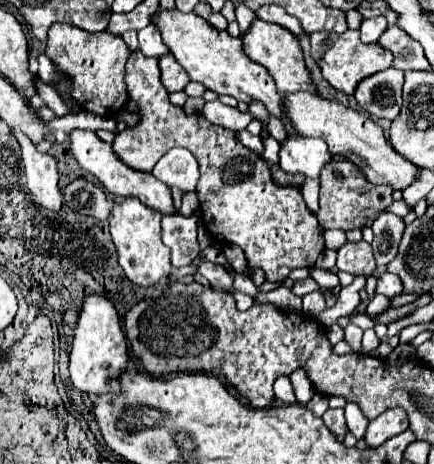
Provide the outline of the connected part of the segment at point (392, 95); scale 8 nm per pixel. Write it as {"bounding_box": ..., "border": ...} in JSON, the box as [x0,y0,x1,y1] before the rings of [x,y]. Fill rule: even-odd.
{"bounding_box":[354,67,404,119],"border":[[[396,67],[366,77],[354,97],[362,109],[380,119],[396,119],[402,105],[404,73]]]}

